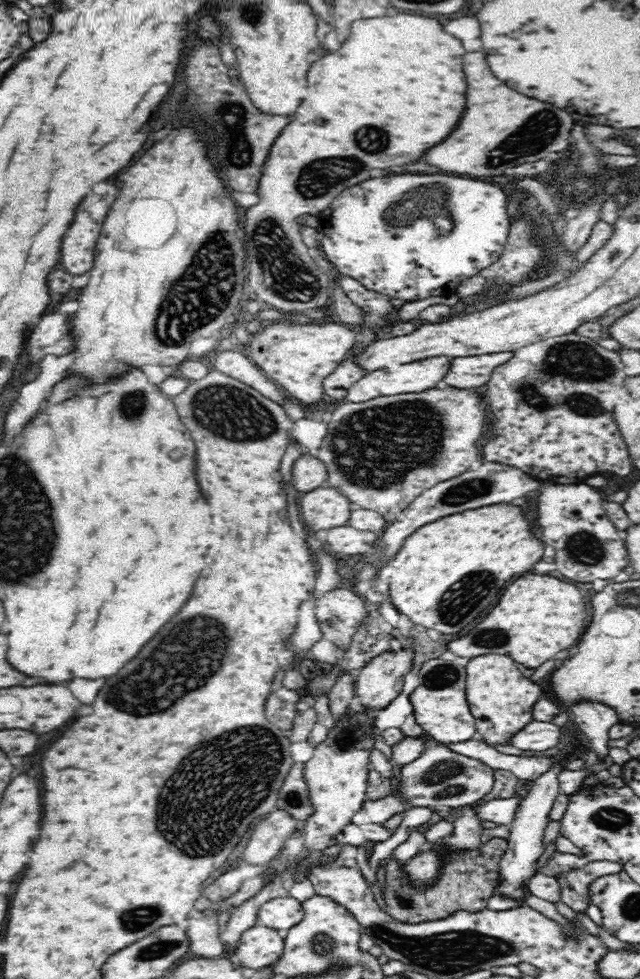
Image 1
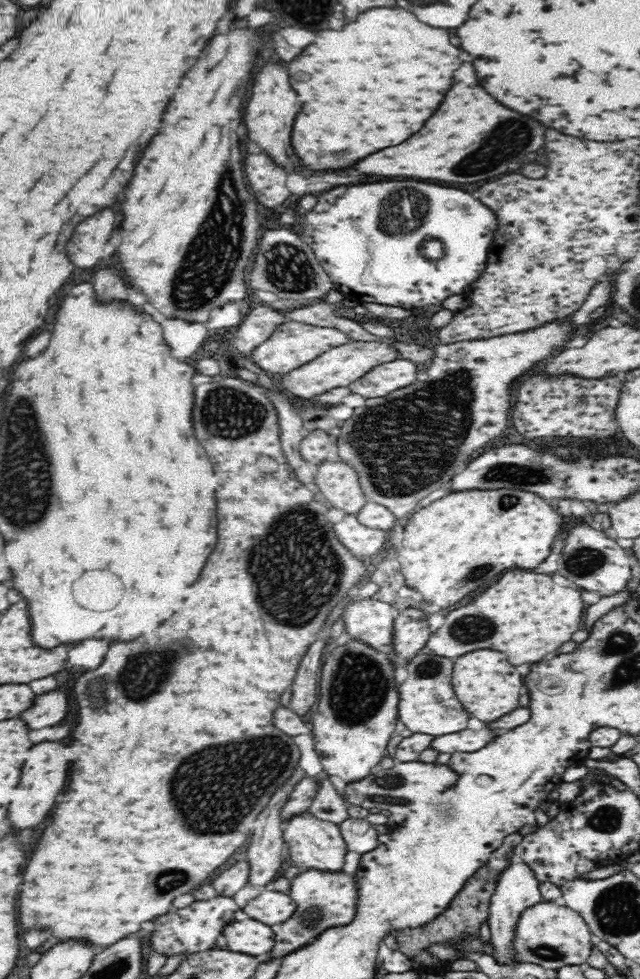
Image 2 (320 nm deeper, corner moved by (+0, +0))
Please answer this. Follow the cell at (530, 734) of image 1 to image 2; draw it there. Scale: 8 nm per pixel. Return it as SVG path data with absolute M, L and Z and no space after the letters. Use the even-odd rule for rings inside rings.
M483 727L480 730L464 729L449 735L440 735L432 738L430 749L444 754L454 754L454 752L476 752L484 748L492 738L498 736L498 731Z

